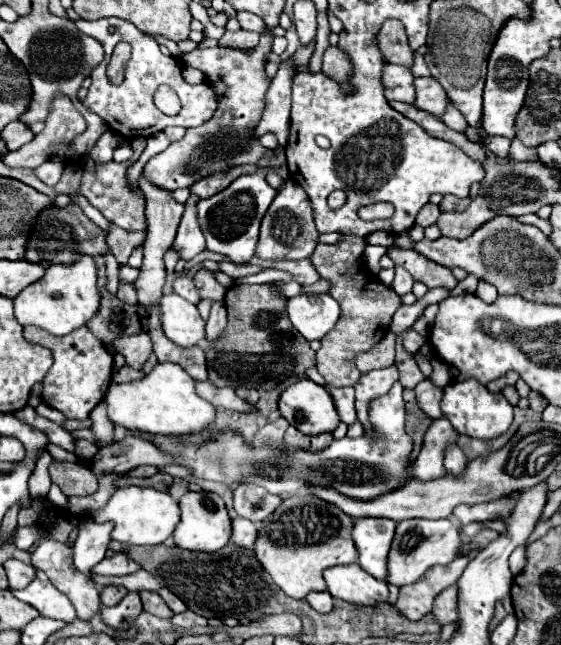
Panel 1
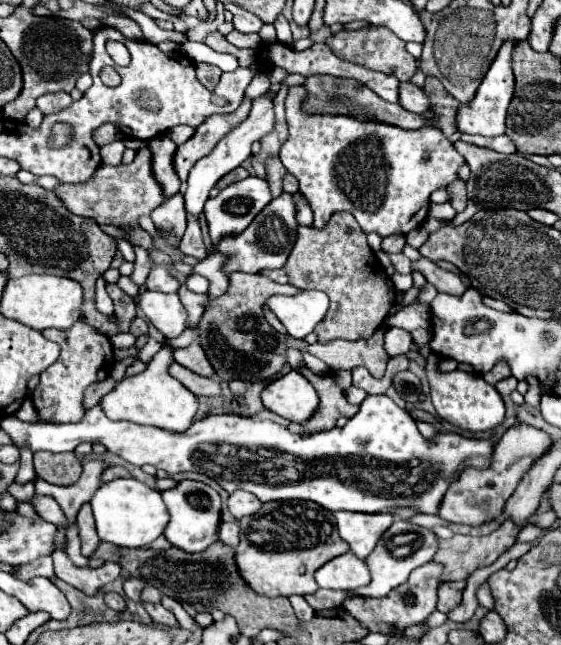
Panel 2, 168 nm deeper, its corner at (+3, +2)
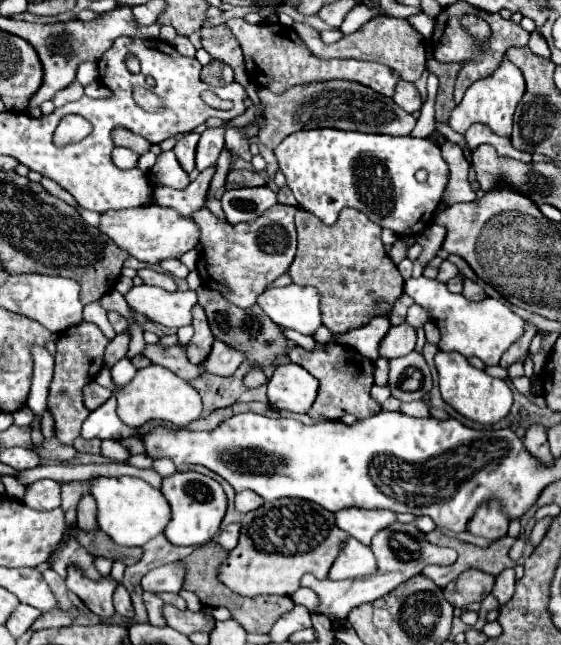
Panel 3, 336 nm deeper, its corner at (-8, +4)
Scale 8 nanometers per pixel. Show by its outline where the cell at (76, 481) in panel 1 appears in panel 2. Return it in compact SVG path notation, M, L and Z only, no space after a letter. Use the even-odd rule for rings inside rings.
M37 452L35 454L35 472L43 480L51 484L73 484L81 476L81 462L73 452L53 454L53 452Z

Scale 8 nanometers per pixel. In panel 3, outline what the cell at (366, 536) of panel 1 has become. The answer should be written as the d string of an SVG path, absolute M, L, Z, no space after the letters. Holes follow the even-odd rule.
M344 508L336 512L336 524L348 532L352 538L364 542L366 546L372 538L396 522L396 514L388 510L362 510L362 508Z

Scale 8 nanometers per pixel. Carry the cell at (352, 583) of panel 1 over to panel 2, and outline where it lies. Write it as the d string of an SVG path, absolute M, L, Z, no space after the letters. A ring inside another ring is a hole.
M345 552L315 572L319 588L331 590L353 590L369 584L369 568L365 560L357 558L353 552Z

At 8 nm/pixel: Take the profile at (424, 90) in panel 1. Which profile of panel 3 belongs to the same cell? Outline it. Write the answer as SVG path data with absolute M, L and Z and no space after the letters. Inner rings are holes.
M404 80L398 82L396 94L392 96L392 100L394 100L400 108L404 108L406 112L410 112L410 114L412 114L412 112L418 112L418 110L422 108L422 96L420 96L420 92L416 90L414 84L404 82Z

